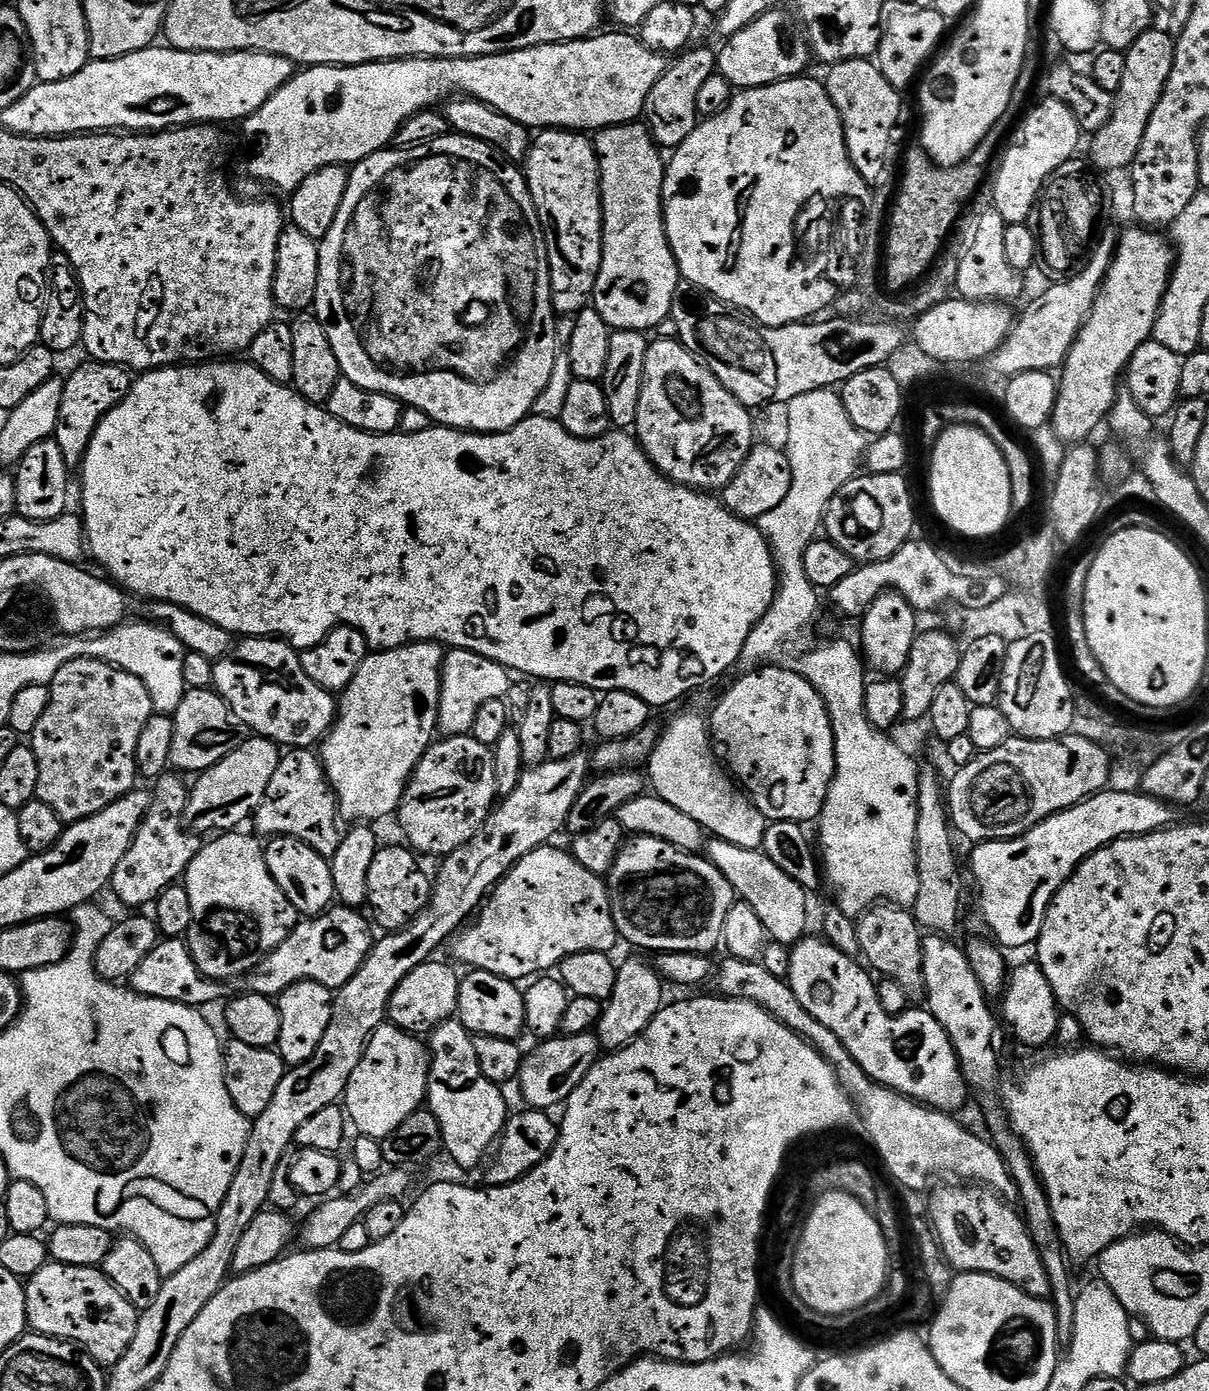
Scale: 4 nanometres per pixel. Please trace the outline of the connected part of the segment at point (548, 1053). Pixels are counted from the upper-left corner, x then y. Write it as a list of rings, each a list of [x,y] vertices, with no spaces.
[[[591,1032],[569,1037],[555,1036],[537,1044],[540,1045],[525,1055],[516,1082],[520,1084],[520,1092],[531,1109],[552,1110],[552,1107],[559,1107],[567,1101],[569,1094],[576,1091],[601,1057],[600,1040]]]

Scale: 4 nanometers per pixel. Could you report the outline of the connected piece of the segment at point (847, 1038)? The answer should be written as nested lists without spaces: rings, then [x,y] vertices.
[[[824,938],[810,939],[800,940],[788,957],[786,979],[798,1002],[822,1026],[834,1030],[842,1046],[850,1050],[854,1062],[862,1066],[871,1080],[909,1100],[956,1114],[970,1096],[970,1089],[964,1082],[964,1069],[946,1030],[942,1030],[931,1012],[912,1006],[900,1016],[886,1014],[882,1002],[878,1002],[873,973],[856,956],[847,956]]]

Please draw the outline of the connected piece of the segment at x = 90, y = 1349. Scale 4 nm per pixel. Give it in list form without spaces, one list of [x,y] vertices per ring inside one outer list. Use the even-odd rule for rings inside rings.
[[[50,1262],[42,1266],[38,1274],[27,1277],[24,1293],[26,1294],[28,1328],[33,1333],[71,1342],[87,1352],[101,1366],[111,1366],[119,1362],[122,1354],[126,1354],[130,1342],[134,1342],[138,1309],[111,1284],[100,1268]]]

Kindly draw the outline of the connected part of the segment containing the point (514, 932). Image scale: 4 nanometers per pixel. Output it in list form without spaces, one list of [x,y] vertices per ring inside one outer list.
[[[552,847],[536,848],[519,860],[492,889],[474,922],[456,933],[450,948],[462,963],[469,964],[469,969],[521,982],[551,973],[565,958],[579,952],[613,951],[618,933],[612,917],[607,883],[579,864],[571,851],[564,849],[563,852]]]

